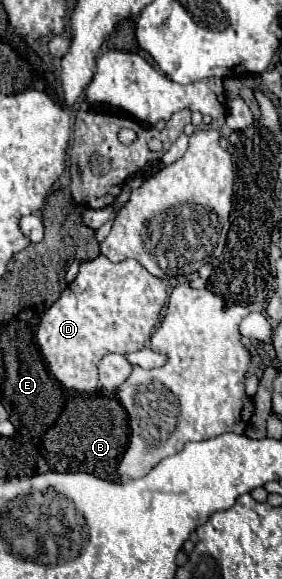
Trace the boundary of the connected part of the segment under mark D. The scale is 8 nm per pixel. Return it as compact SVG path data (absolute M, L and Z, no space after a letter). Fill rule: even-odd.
M98 255L92 261L80 263L76 279L64 289L60 299L42 315L38 325L36 341L48 363L48 370L66 389L94 391L98 387L98 361L106 353L128 353L138 351L150 339L150 333L160 317L166 303L166 285L162 279L150 275L138 261L126 259L122 263L112 263L108 257Z

